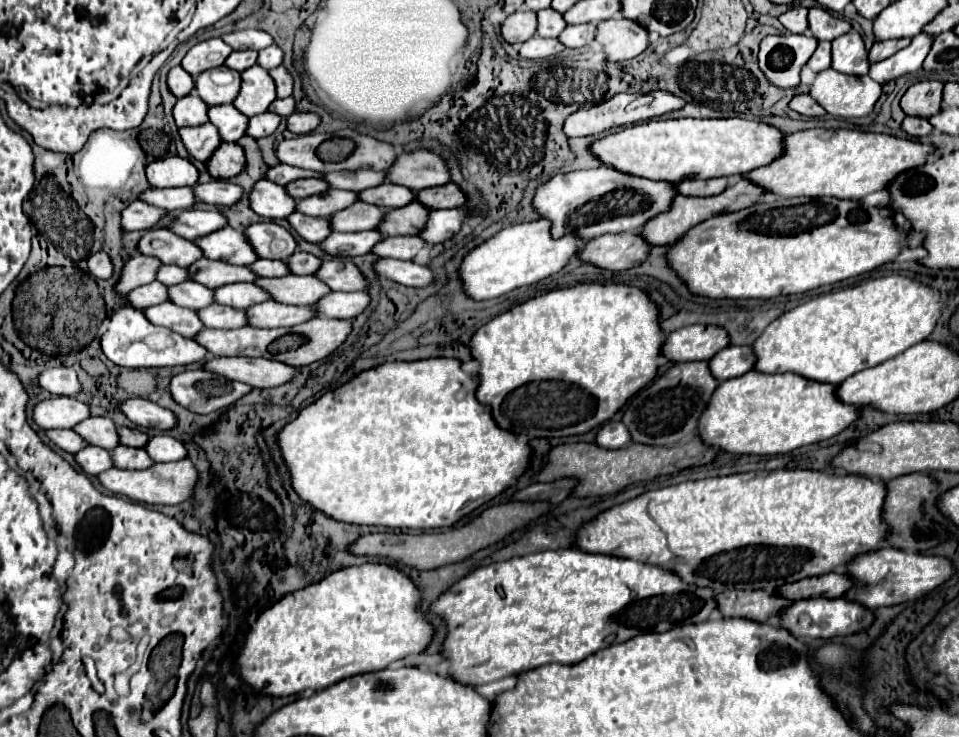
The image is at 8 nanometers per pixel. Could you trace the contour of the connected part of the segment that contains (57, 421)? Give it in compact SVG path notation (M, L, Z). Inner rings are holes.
M53 397L39 403L33 411L33 419L43 429L73 429L77 423L89 417L89 405L73 397Z

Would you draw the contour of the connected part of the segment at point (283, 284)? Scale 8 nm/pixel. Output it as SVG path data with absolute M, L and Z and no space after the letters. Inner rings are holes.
M287 275L279 279L257 279L257 285L267 289L275 301L279 303L289 303L289 305L315 305L323 295L329 295L331 289L325 283L319 283L315 275L311 277L297 277L297 275Z

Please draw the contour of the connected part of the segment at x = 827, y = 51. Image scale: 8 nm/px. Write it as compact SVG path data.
M821 41L821 43L819 43L819 47L817 47L817 51L813 53L813 57L809 59L807 67L809 67L811 71L815 71L815 73L825 71L825 69L831 67L831 43L829 43L829 41Z

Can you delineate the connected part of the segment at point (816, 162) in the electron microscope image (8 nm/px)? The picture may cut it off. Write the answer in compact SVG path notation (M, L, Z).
M807 129L787 135L787 151L767 167L759 167L745 177L759 183L769 193L781 197L837 197L861 199L869 193L887 189L887 183L903 171L921 167L935 153L931 143L909 141L885 133L863 133L851 129Z

